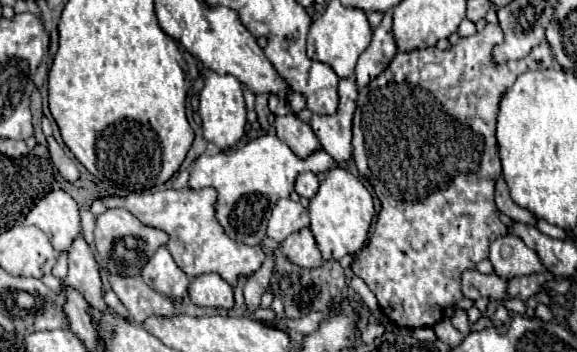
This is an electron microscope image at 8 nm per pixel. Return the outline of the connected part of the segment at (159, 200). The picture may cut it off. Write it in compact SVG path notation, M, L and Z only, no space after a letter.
M168 188L150 194L128 194L124 198L110 196L102 198L102 202L106 204L106 208L126 208L142 224L164 230L170 236L166 246L174 262L186 276L196 278L214 272L226 278L230 286L236 286L240 276L250 276L260 268L264 254L260 246L246 246L226 236L226 232L222 230L222 226L218 226L218 220L214 218L214 198L218 198L218 192L210 188L200 188L200 190Z

